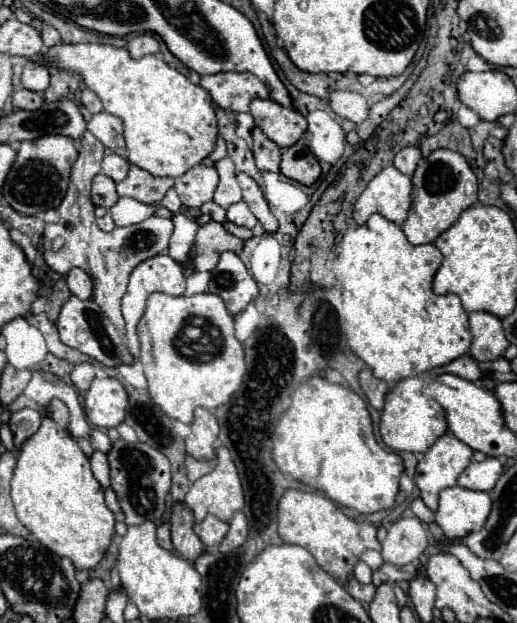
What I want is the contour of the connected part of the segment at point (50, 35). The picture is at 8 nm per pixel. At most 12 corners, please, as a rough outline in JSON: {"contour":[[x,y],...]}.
{"contour":[[51,25],[41,27],[41,37],[47,47],[61,43],[59,31]]}

